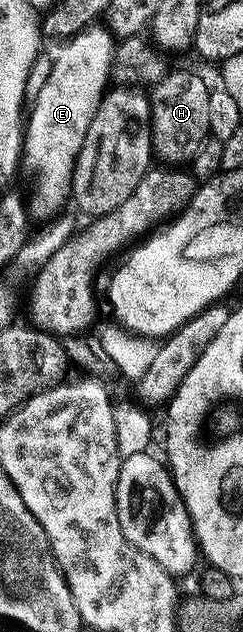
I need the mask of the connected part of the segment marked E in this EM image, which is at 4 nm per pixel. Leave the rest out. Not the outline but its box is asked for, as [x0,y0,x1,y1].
[20,24,116,211]

